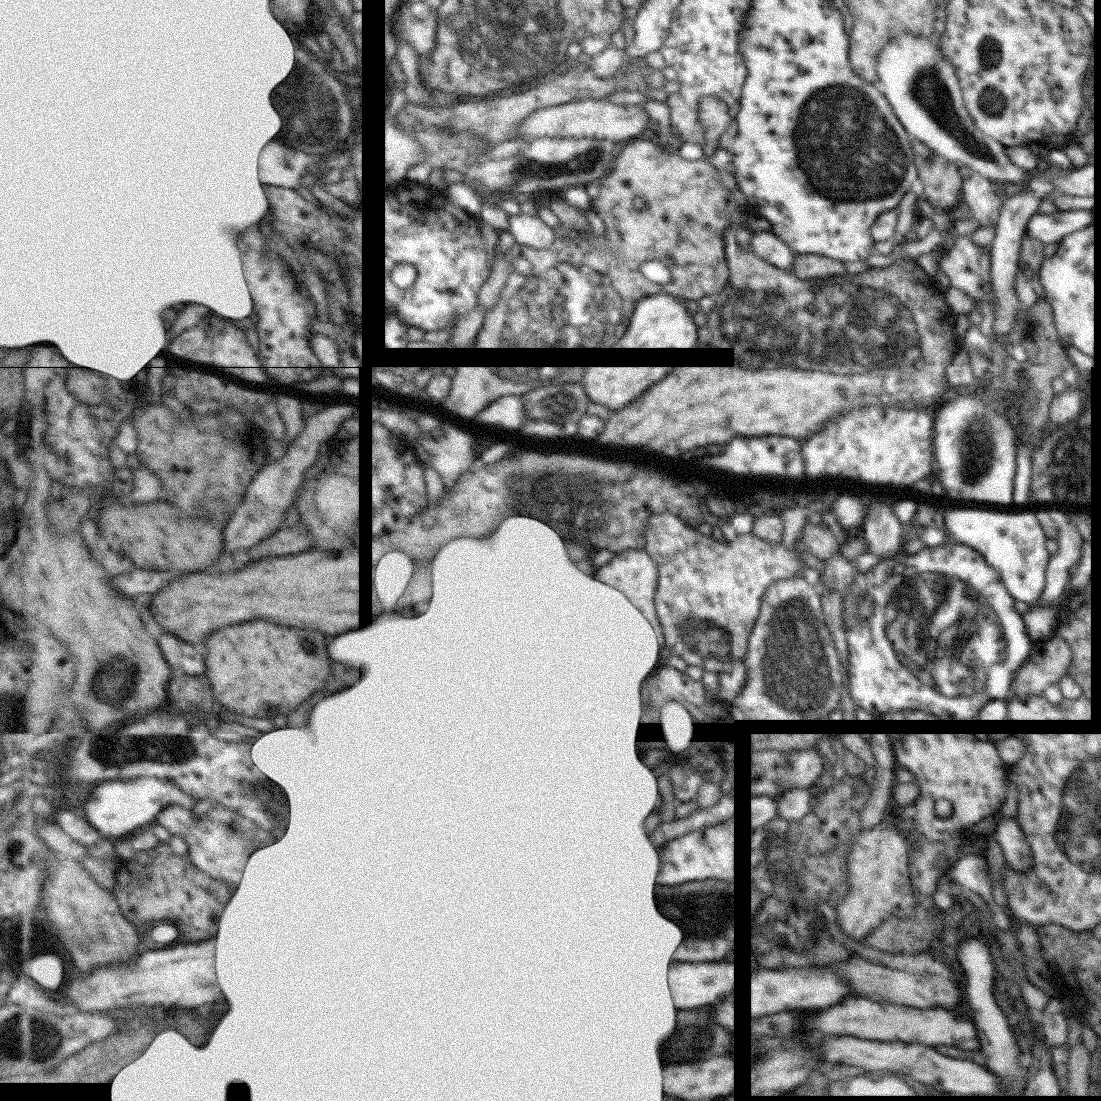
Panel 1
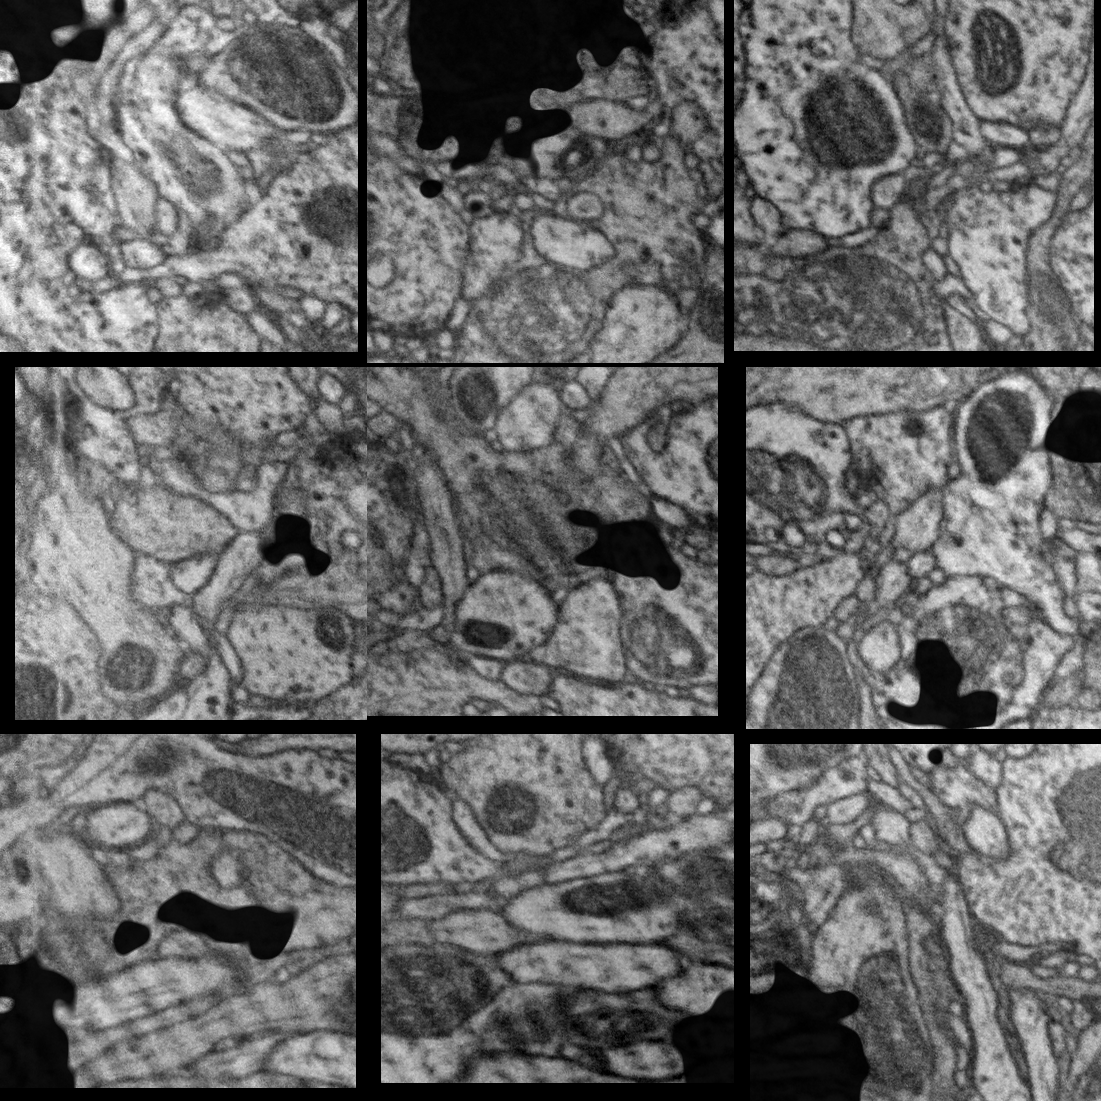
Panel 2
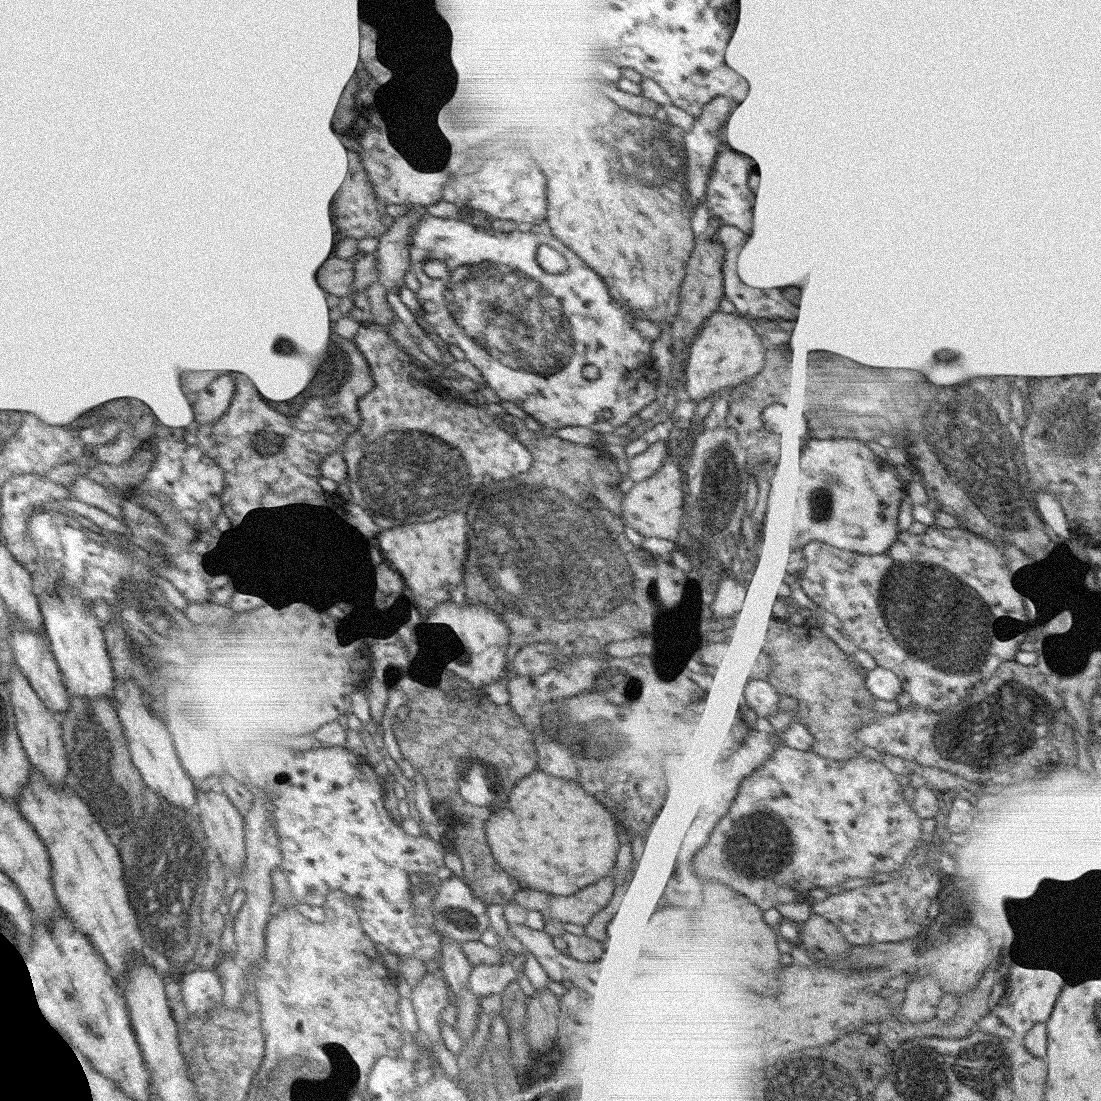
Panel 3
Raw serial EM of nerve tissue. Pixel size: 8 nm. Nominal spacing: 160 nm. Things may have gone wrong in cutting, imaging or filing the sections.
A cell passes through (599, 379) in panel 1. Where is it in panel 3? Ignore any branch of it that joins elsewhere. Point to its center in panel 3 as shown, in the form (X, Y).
(724, 349)

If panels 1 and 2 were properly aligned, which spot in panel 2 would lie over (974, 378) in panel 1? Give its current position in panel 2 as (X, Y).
(999, 374)

